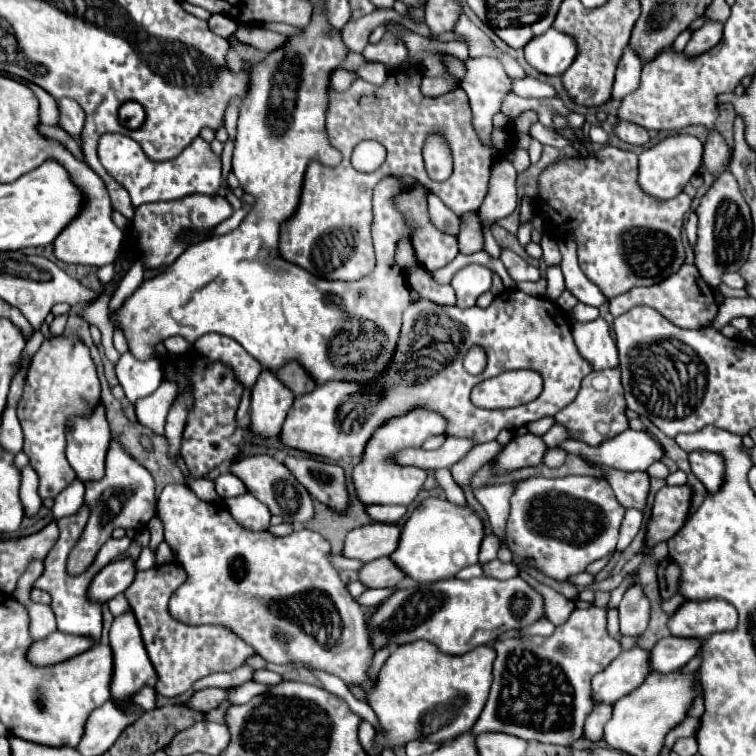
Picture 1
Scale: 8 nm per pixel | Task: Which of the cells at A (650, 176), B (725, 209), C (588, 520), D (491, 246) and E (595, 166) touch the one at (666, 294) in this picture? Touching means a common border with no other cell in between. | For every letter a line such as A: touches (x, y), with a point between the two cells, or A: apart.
A: apart
B: touches (703, 278)
C: apart
D: apart
E: touches (648, 285)

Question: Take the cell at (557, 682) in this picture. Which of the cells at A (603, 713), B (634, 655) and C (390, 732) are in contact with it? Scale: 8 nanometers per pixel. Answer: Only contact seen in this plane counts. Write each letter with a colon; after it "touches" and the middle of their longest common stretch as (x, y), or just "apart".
A: touches (585, 720)
B: touches (598, 673)
C: touches (490, 685)

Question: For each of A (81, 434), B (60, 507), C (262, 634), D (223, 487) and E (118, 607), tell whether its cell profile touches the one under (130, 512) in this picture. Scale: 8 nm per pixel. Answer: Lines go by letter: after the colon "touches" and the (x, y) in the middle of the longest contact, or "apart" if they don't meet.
A: touches (104, 465)
B: touches (84, 493)
C: touches (156, 504)
D: apart
E: apart

